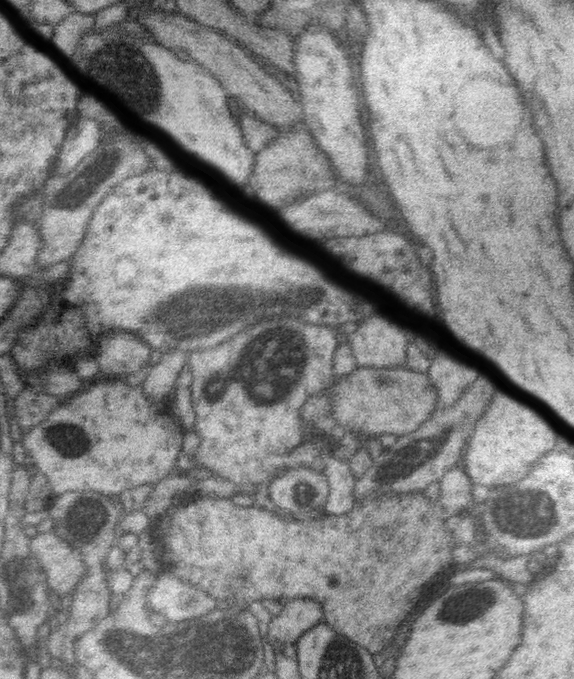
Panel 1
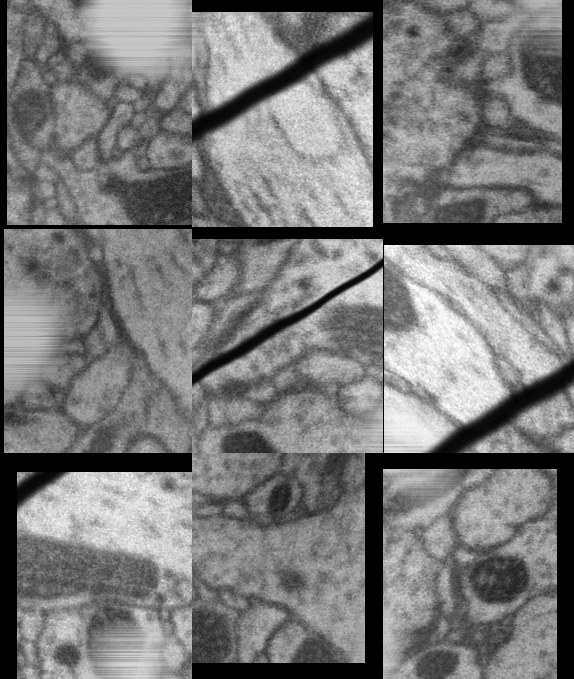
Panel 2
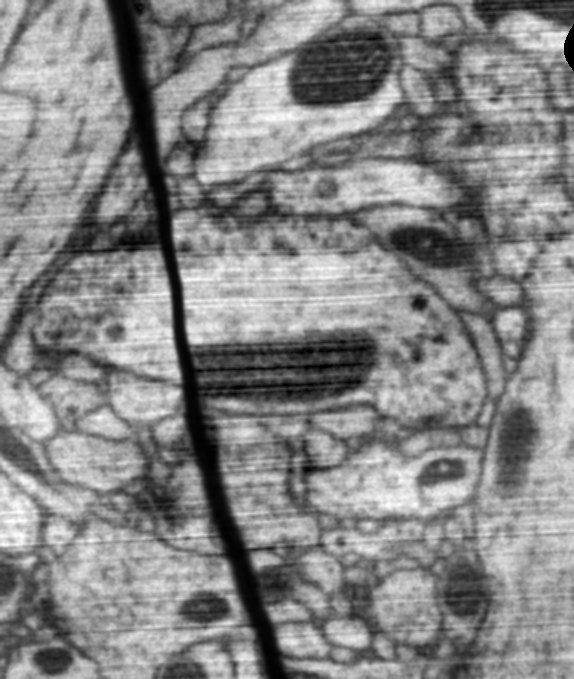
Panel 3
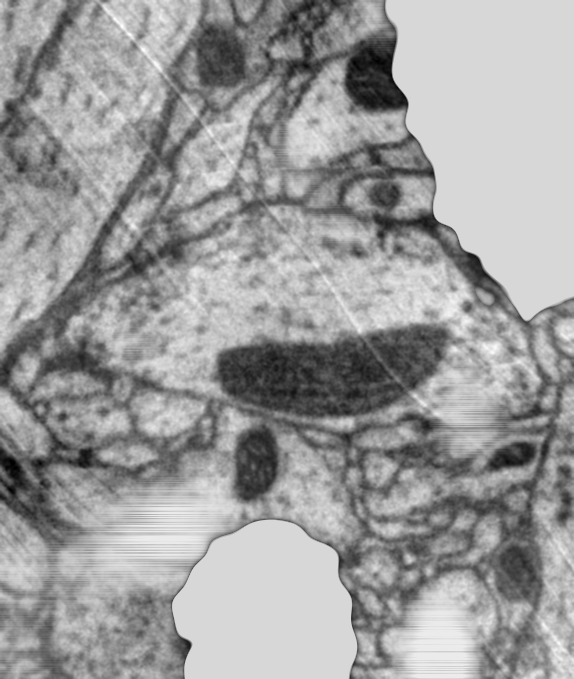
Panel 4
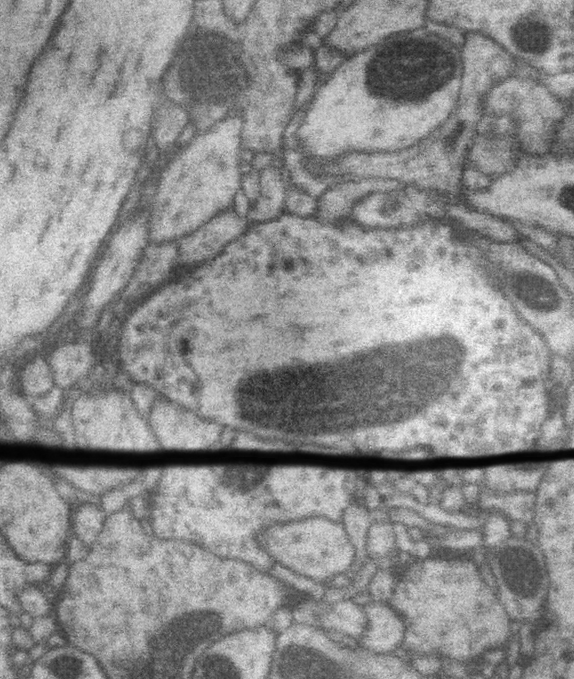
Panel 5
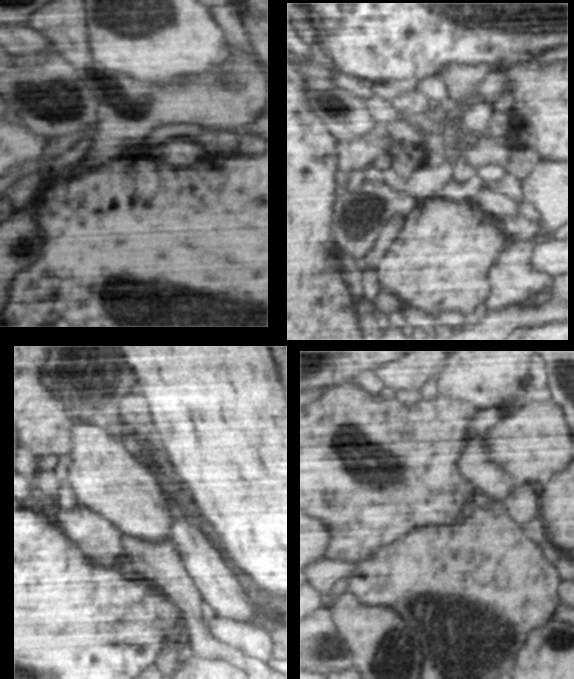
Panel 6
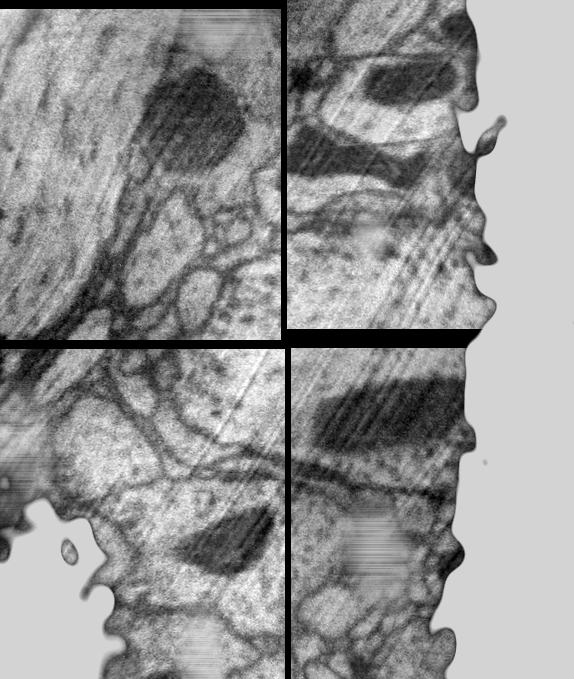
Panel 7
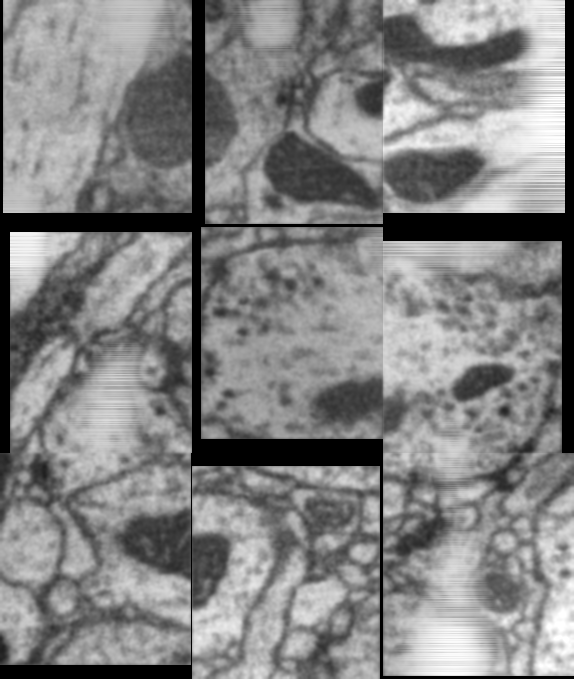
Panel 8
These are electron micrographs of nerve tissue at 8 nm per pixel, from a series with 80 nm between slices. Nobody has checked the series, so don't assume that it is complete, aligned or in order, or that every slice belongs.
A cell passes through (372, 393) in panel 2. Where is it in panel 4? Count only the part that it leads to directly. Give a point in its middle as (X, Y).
(381, 470)

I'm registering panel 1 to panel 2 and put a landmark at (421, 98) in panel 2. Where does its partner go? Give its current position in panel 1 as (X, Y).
(29, 72)

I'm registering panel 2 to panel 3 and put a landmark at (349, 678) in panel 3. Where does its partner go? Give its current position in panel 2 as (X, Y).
(131, 184)

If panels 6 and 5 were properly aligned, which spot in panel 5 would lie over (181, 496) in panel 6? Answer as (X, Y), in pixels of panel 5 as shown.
(121, 212)

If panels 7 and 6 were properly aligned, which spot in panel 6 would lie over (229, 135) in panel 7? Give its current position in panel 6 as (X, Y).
(48, 384)

